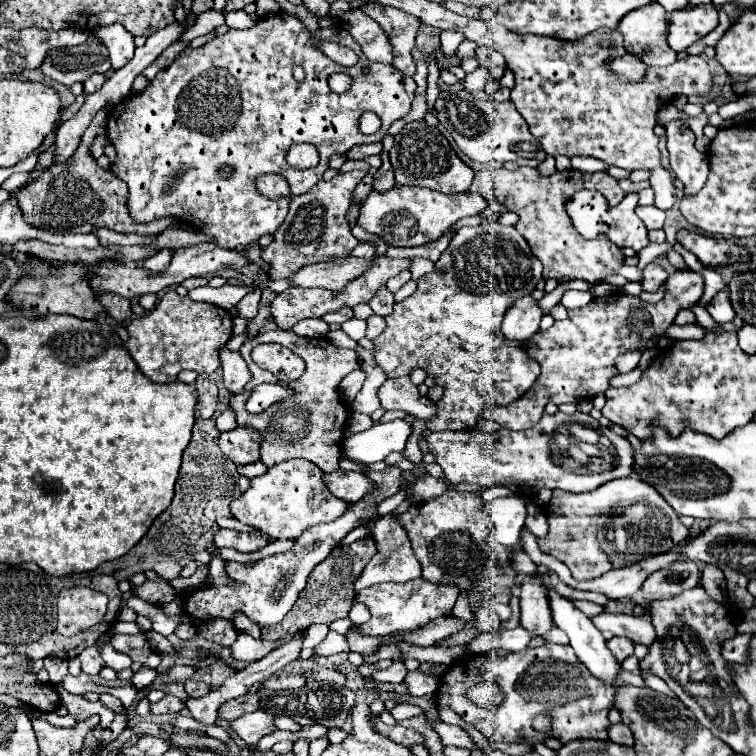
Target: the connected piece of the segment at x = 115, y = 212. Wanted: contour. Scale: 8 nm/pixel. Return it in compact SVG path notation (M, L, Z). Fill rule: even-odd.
M106 108L96 113L96 117L82 135L80 147L68 161L52 165L38 179L16 191L16 199L20 203L20 211L26 223L50 233L92 233L96 229L110 229L116 233L138 233L142 237L162 233L176 223L174 217L164 217L150 223L136 223L132 219L128 211L126 183L118 179L110 167L100 167L90 151L96 135L106 129L106 111L103 110Z

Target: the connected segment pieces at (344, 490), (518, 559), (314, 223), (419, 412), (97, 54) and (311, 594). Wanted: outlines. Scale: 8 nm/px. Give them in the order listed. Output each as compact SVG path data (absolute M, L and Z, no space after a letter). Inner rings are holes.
M340 469L334 473L326 473L324 481L332 491L332 495L348 503L358 503L360 499L364 499L368 493L374 491L374 483L364 473L356 473L356 471Z
M516 551L516 553L512 555L512 565L514 565L514 569L516 569L518 575L534 575L534 573L536 573L536 565L534 565L532 559L530 559L526 553L522 553L522 551Z
M366 171L338 173L334 179L320 181L308 193L292 199L284 223L274 233L274 241L260 253L260 257L270 265L268 269L270 279L284 279L294 275L304 265L320 261L336 261L350 255L350 251L360 241L350 233L350 225L346 223L346 211L352 203L354 189L364 175Z
M410 377L386 379L378 389L378 397L386 411L400 409L422 421L436 417L436 405L418 393Z
M92 35L88 43L76 47L50 49L40 71L64 85L86 81L92 73L110 71L110 59L106 47Z
M372 537L354 541L348 547L334 549L324 563L318 563L318 567L312 571L308 577L308 583L304 591L300 593L300 599L296 601L296 607L288 611L284 621L272 625L272 627L262 627L262 639L264 641L276 641L284 635L296 635L300 631L306 631L314 623L326 623L330 625L334 619L348 617L348 611L352 607L352 597L354 597L354 581L360 577L360 571L368 565L368 561L376 555L376 545Z

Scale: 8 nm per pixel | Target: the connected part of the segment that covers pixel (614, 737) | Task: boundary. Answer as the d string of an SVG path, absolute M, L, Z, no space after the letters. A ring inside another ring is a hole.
M624 723L610 725L610 727L608 727L608 737L610 737L610 741L620 743L620 745L632 745L632 743L634 743L632 731L630 731L628 725L624 725Z

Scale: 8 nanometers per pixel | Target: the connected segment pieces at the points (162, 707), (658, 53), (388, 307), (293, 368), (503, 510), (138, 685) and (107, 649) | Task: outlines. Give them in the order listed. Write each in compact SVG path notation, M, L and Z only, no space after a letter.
M166 695L162 701L152 703L152 713L154 715L172 715L172 713L180 713L184 709L184 701L180 701L174 695Z
M652 1L646 7L630 11L624 15L618 29L624 35L626 51L632 51L632 55L644 55L644 51L652 47L652 51L644 55L644 61L650 67L668 67L676 63L678 57L666 43L668 21L660 3Z
M380 289L378 295L370 299L368 305L372 307L372 311L374 311L376 315L386 317L386 315L390 315L390 313L394 311L394 295L392 295L388 289Z
M276 343L258 345L256 351L252 351L252 361L258 367L270 371L282 383L294 381L304 373L302 359L298 355L294 355L290 349L276 345Z
M502 497L490 503L484 503L484 513L494 523L494 539L512 547L526 519L526 501L522 497Z
M142 667L138 673L134 673L132 683L134 683L134 689L140 693L140 691L146 689L154 679L156 679L156 671L154 671L154 669L148 669L148 667Z
M106 641L106 645L102 647L102 657L104 657L106 665L108 665L108 667L112 667L116 673L120 673L120 671L124 671L126 667L130 667L130 665L132 665L132 661L130 661L126 655L122 655L122 653L114 651L114 649L108 645L108 641Z

